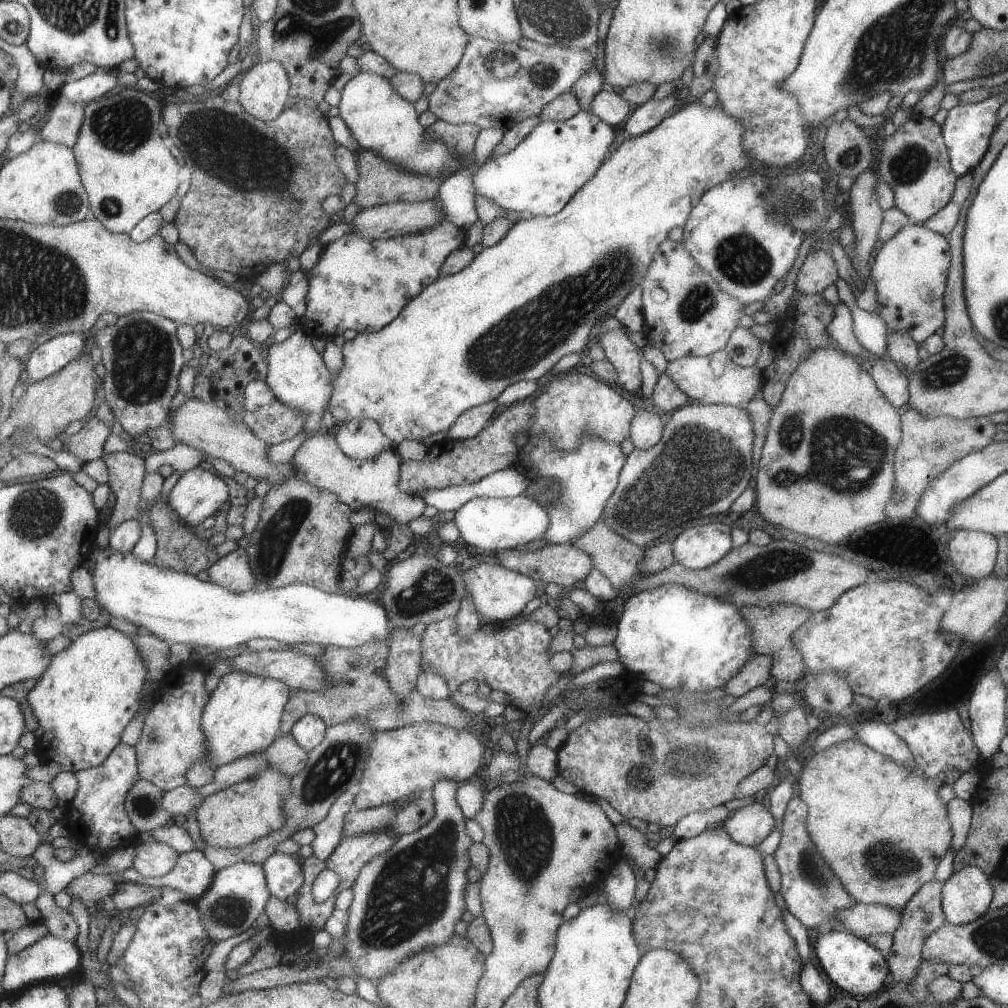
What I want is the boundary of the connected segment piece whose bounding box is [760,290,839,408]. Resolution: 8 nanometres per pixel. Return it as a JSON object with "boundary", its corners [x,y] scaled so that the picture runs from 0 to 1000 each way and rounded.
{"boundary":[[[787,289],[789,303],[782,305],[779,315],[772,319],[772,325],[764,338],[767,349],[767,358],[757,366],[757,397],[765,404],[771,403],[777,393],[778,383],[782,379],[783,372],[790,367],[790,363],[799,357],[811,344],[830,344],[828,336],[825,336],[819,328],[819,323],[825,318],[828,312],[827,304],[818,299],[814,293],[798,293]]]}

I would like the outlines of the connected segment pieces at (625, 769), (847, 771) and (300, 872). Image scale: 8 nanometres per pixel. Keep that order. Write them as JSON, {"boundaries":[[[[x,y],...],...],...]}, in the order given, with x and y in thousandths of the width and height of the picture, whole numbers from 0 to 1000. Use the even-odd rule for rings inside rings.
{"boundaries":[[[[600,706],[563,726],[560,736],[551,744],[553,768],[579,789],[598,792],[620,813],[634,812],[640,815],[652,815],[656,819],[668,819],[684,807],[721,798],[725,788],[729,788],[729,780],[759,757],[763,749],[768,748],[765,734],[771,723],[769,713],[763,713],[759,719],[723,716],[689,721],[676,713],[650,711],[642,715],[625,707]]],[[[842,733],[833,736],[832,739],[823,740],[821,743],[809,747],[809,749],[801,756],[801,759],[795,763],[789,763],[790,771],[793,778],[793,791],[797,793],[802,801],[801,819],[802,828],[811,840],[811,845],[819,853],[821,858],[825,860],[826,867],[833,872],[833,876],[837,879],[839,886],[846,891],[847,895],[859,898],[871,897],[890,902],[892,905],[902,895],[906,887],[916,879],[919,875],[926,871],[928,860],[934,853],[934,847],[938,847],[941,842],[941,834],[943,833],[943,822],[941,814],[939,814],[939,804],[938,799],[930,792],[930,784],[927,779],[924,780],[912,764],[901,763],[899,760],[891,759],[886,753],[880,752],[878,749],[872,748],[869,744],[862,742],[860,739],[850,734]]],[[[275,843],[259,857],[270,889],[283,892],[301,882],[303,868],[300,858],[301,855],[296,849]]]]}

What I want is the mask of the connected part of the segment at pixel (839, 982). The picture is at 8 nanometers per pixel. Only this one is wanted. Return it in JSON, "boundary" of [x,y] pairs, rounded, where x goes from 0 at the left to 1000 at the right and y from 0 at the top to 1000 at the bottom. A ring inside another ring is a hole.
{"boundary":[[[838,922],[812,926],[807,938],[811,954],[815,958],[818,966],[825,972],[837,986],[848,988],[864,988],[876,978],[880,968],[880,956],[874,948],[873,942],[864,940],[856,933],[848,930]]]}

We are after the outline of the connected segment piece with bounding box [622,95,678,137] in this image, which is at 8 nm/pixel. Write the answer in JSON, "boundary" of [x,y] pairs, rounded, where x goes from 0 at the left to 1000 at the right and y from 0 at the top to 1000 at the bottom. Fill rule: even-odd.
{"boundary":[[[666,94],[656,98],[646,96],[638,103],[628,107],[627,111],[620,117],[617,127],[626,136],[634,135],[654,123],[658,116],[672,106],[672,102],[673,99]]]}

